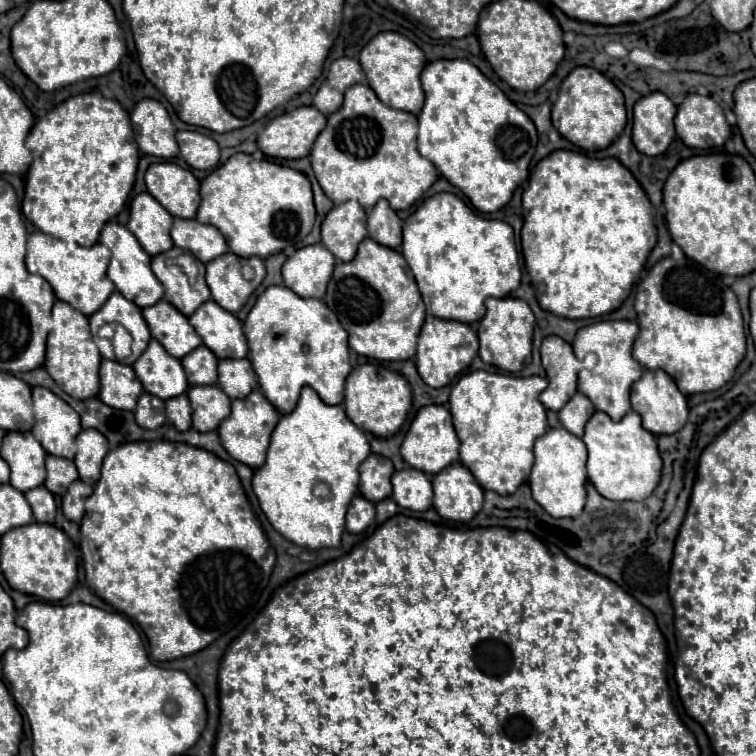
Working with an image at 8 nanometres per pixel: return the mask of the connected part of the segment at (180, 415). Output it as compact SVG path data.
M185 394L169 398L165 402L165 412L177 430L183 432L183 430L191 428L191 406L189 406L189 398Z

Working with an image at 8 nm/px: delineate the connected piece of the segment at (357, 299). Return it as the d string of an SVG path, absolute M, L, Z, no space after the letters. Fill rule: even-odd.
M365 238L351 262L335 264L323 302L335 312L341 326L353 334L348 343L360 355L387 362L409 360L415 356L417 336L425 320L425 304L401 252ZM361 340L366 346L365 351L355 350L361 349Z

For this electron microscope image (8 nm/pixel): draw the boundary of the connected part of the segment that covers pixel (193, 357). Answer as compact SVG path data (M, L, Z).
M197 346L191 354L181 358L189 384L217 384L217 356L207 346Z

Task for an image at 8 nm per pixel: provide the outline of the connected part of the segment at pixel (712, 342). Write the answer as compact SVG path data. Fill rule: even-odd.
M661 258L649 270L647 278L643 278L643 282L637 286L635 312L639 334L633 344L633 358L639 360L645 368L661 368L669 372L671 378L677 382L679 390L687 396L697 392L711 392L725 386L731 380L737 364L745 356L745 328L737 296L729 286L723 284L719 274L709 272L707 268L689 258Z

